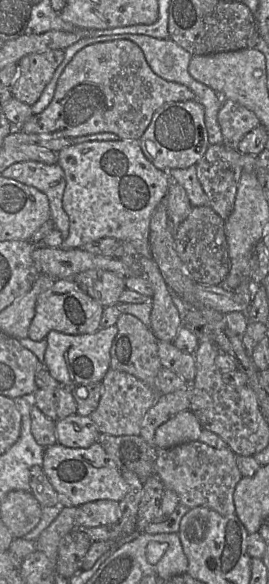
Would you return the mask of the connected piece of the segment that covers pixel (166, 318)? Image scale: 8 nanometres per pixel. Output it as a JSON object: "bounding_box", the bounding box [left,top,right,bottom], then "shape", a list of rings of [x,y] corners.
{"bounding_box":[140,257,183,342],"shape":[[[152,257],[140,258],[142,274],[152,285],[150,329],[158,341],[173,342],[183,321],[168,286]]]}

